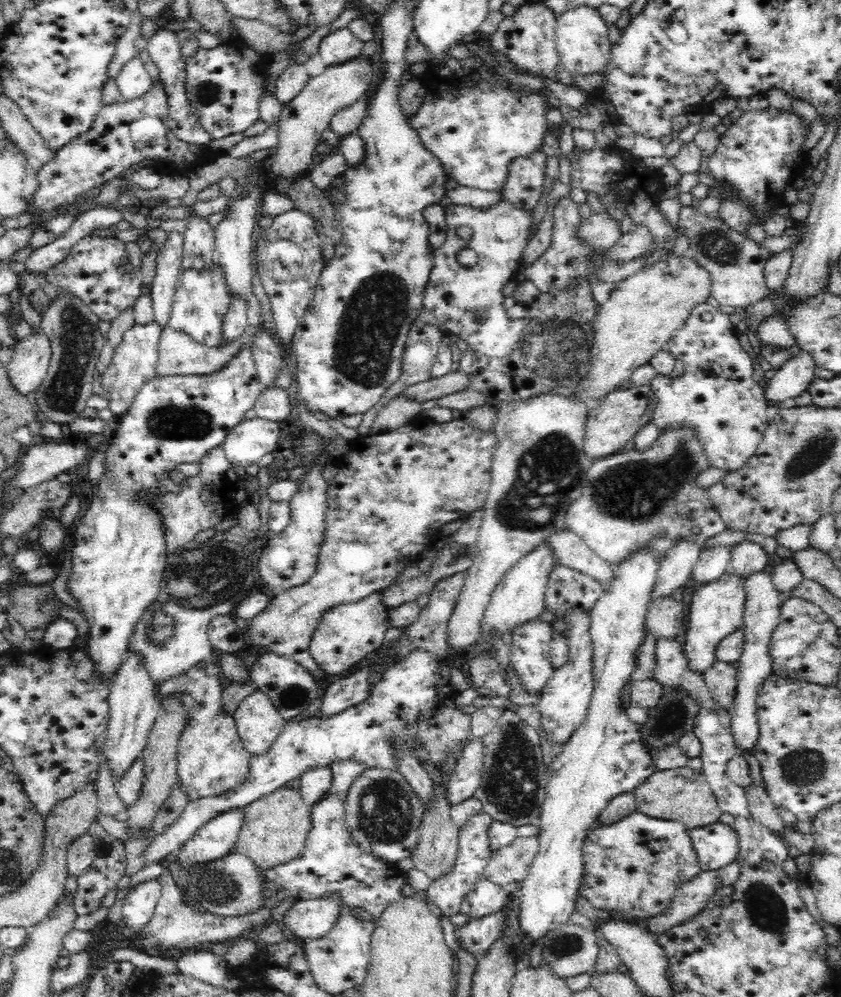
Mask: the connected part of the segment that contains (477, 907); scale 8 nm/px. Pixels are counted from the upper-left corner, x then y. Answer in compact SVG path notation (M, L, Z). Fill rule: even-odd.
M482 876L465 898L470 904L469 916L484 918L504 908L509 894L501 886Z

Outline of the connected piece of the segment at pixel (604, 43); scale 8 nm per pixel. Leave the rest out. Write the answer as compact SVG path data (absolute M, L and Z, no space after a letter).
M572 6L566 12L557 15L555 43L560 66L571 74L586 76L600 73L600 70L610 62L613 44L609 39L609 28L596 8Z

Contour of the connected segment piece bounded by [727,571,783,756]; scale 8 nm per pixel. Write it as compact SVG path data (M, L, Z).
M765 571L754 572L745 581L746 604L744 624L741 627L745 646L741 658L738 660L740 667L737 672L736 696L733 703L727 708L731 717L732 735L734 744L754 756L754 746L758 742L759 721L756 713L756 696L762 683L772 674L772 658L770 657L770 636L781 622L782 594L774 587L771 574Z

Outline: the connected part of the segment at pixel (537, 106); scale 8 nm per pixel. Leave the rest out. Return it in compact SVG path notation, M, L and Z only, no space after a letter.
M474 54L474 57L467 57L465 59L456 59L456 58L448 58L440 68L435 68L435 66L431 66L431 68L427 68L422 75L417 78L424 83L426 86L426 96L420 109L417 111L417 114L414 117L407 117L407 122L410 123L420 136L422 144L427 150L430 150L432 154L442 162L445 174L447 175L448 180L454 180L460 186L468 186L470 188L478 188L479 190L486 191L498 191L502 190L502 186L506 184L506 178L508 176L508 166L510 166L510 162L514 160L514 158L518 158L521 156L526 156L530 154L534 154L534 152L540 152L542 150L542 140L544 140L544 136L546 136L546 132L548 132L548 121L546 121L546 112L548 112L548 102L553 101L548 96L544 95L541 91L531 90L526 93L522 93L522 91L516 91L516 89L511 89L509 87L510 81L508 79L499 79L498 75L490 69L490 67L486 67L484 63L481 61L480 57Z

